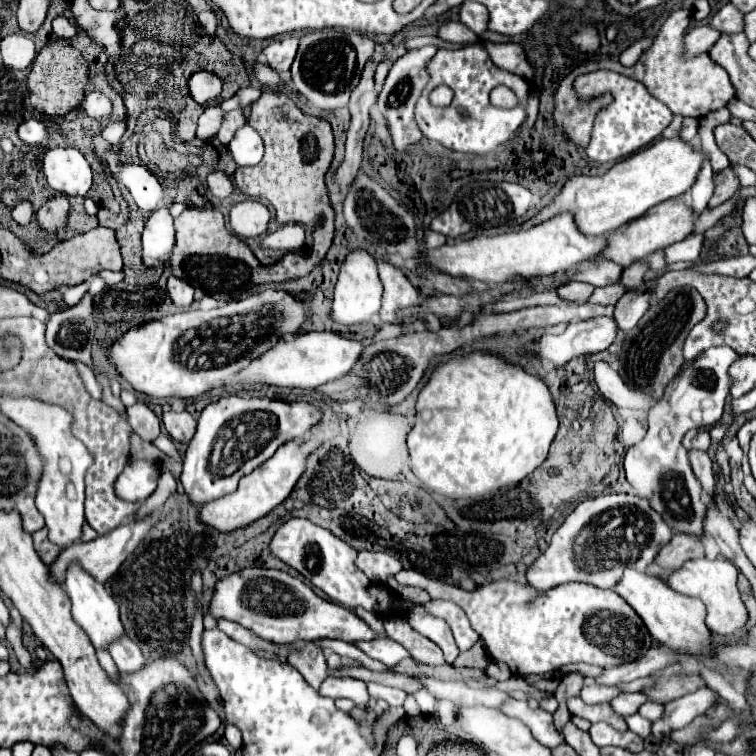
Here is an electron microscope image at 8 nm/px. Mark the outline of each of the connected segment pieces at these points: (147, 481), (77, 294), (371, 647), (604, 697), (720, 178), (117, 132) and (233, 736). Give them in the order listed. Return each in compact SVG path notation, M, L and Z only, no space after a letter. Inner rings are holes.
M131 460L115 480L115 496L125 502L141 502L157 488L161 470L151 462Z
M82 283L68 287L63 293L63 301L66 307L73 307L87 292L87 284Z
M375 638L375 640L367 640L367 642L359 640L355 646L359 650L363 650L369 658L379 660L379 662L383 662L387 666L395 666L399 660L409 656L409 652L391 638Z
M583 686L583 690L581 690L581 698L587 704L609 702L609 700L613 700L619 694L621 694L621 690L617 686Z
M731 168L715 174L715 194L713 198L709 200L709 208L715 208L715 206L721 206L723 202L727 202L737 190L739 190L739 178L731 172Z
M111 120L111 122L105 126L105 130L103 130L101 136L103 136L111 146L115 146L115 144L121 142L123 132L125 132L125 122L121 122L121 120Z
M227 724L225 727L224 738L227 743L235 749L239 749L242 746L242 733L233 724Z

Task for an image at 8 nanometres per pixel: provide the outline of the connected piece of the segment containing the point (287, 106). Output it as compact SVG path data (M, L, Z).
M263 90L261 98L251 106L249 126L259 132L265 142L265 156L257 166L237 168L233 176L239 176L239 190L251 198L265 198L273 202L277 222L289 224L315 224L319 216L323 216L323 226L315 228L313 232L313 258L299 260L299 254L285 254L281 258L283 272L277 276L277 282L287 282L293 278L303 278L311 274L315 266L321 264L325 258L331 240L333 240L333 208L329 200L329 190L325 184L325 174L333 160L333 132L331 124L303 114L293 100L285 92L267 92Z

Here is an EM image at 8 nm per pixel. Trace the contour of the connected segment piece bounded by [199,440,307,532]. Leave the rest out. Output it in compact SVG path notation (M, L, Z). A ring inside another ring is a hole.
M291 440L291 442L283 444L265 464L261 464L255 472L243 476L239 480L239 488L235 492L225 494L223 498L217 498L213 502L207 502L199 512L201 524L207 524L209 528L215 528L217 532L235 532L235 530L245 528L251 522L263 518L277 504L281 504L291 494L293 486L297 484L299 476L305 470L307 456L301 454L299 442L301 440Z

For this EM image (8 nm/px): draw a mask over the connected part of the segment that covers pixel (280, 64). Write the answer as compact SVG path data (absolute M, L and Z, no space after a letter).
M287 34L287 36L279 36L275 40L271 40L265 48L263 48L263 58L265 62L277 70L277 72L289 72L295 52L297 52L297 44L299 44L299 36L297 34Z

